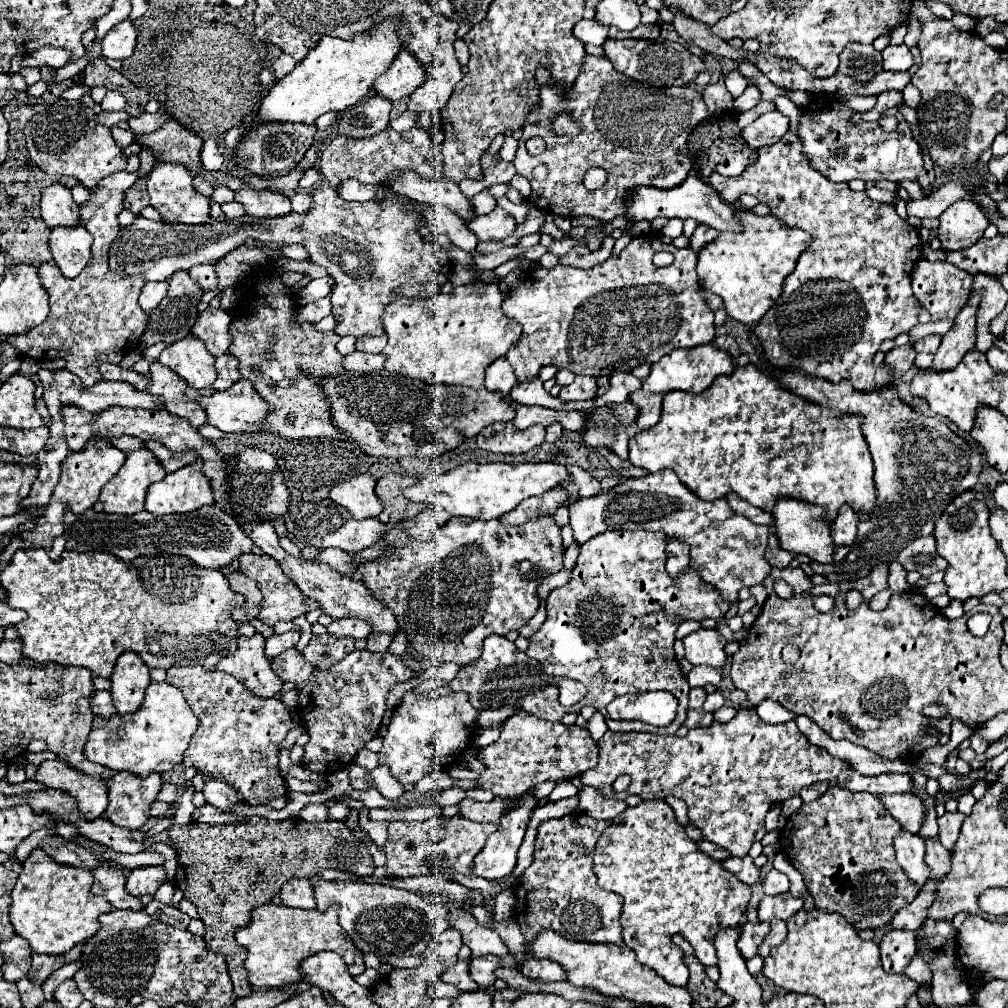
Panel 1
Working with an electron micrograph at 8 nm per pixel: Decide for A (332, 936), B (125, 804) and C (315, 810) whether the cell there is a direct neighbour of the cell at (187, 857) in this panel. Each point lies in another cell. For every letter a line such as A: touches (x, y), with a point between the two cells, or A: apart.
A: touches (245, 947)
B: apart
C: touches (312, 822)

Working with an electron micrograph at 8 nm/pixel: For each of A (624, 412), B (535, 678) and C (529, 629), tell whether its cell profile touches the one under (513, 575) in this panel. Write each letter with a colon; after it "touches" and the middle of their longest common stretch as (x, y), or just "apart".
A: apart
B: touches (481, 648)
C: touches (531, 617)

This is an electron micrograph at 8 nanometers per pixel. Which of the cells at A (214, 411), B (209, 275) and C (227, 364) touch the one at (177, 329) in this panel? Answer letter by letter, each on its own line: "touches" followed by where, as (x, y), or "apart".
A: apart
B: touches (195, 281)
C: apart

